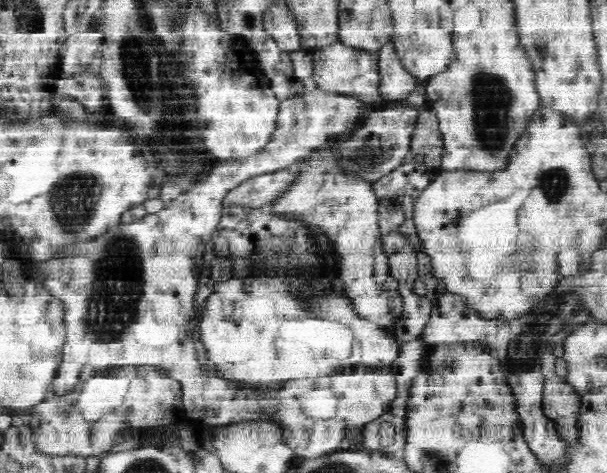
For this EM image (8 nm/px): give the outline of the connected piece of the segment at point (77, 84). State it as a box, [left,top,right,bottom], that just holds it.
[56,72,104,114]

